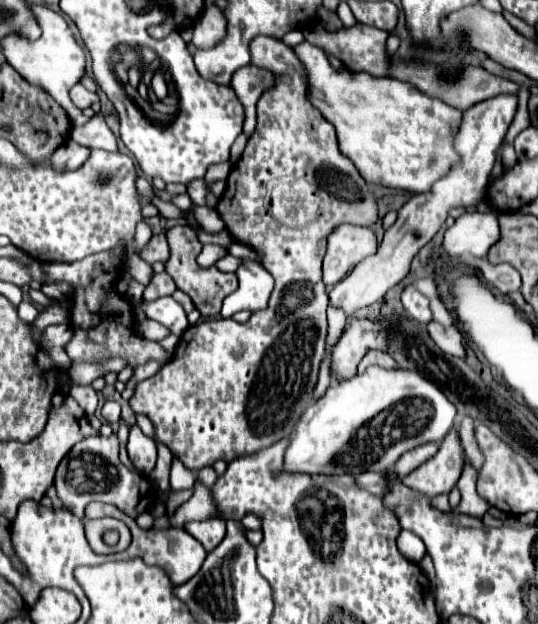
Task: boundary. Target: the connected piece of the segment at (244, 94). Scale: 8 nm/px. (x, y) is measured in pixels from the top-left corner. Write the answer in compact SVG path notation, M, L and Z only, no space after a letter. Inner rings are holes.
M247 65L247 67L241 67L233 73L229 85L233 85L233 91L241 99L241 105L245 107L245 127L243 127L243 131L247 135L251 135L253 129L255 129L255 103L261 97L263 89L273 85L273 75L265 69Z

